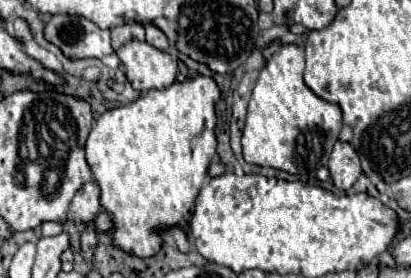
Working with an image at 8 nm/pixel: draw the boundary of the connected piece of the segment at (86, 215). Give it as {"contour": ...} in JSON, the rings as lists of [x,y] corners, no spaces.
{"contour":[[[89,181],[87,185],[83,185],[83,189],[79,189],[79,193],[75,193],[71,201],[71,219],[77,225],[85,225],[93,221],[99,211],[99,185],[95,185],[95,181]]]}

